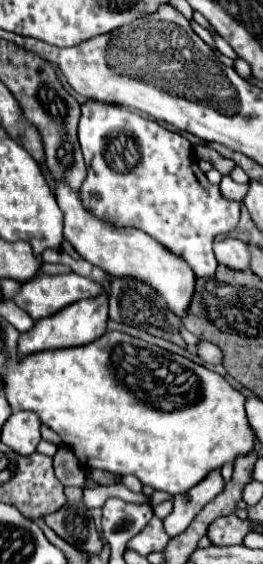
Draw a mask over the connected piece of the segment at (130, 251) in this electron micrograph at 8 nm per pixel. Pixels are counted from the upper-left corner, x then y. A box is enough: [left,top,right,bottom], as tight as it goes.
[54,179,194,317]

